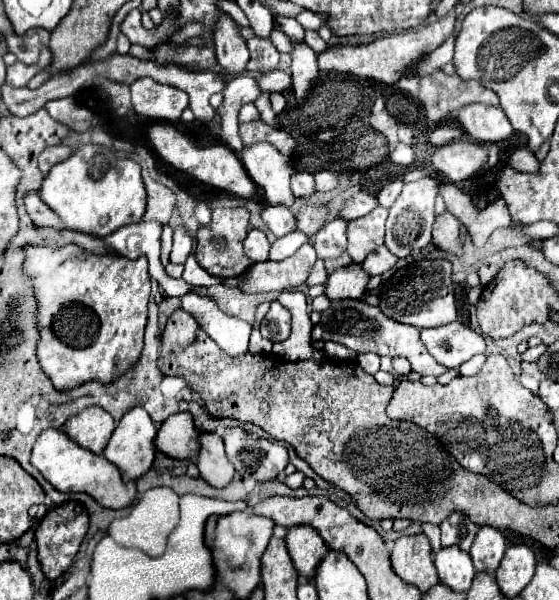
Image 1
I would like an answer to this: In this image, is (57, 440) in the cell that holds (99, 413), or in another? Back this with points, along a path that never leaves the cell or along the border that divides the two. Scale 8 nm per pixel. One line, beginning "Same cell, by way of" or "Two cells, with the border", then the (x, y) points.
Two cells, with the border (63, 429), (82, 448), (86, 448), (86, 450), (97, 455), (102, 454)

